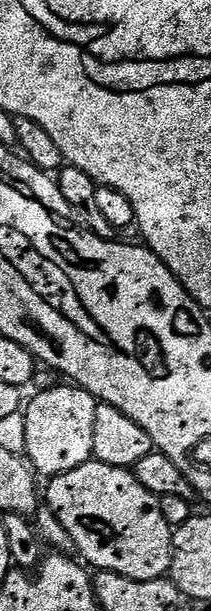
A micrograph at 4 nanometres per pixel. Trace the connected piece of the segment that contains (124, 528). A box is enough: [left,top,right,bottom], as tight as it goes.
[46,459,173,581]

